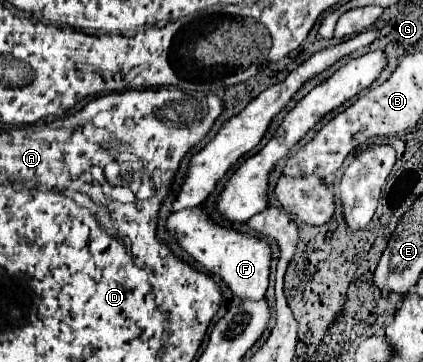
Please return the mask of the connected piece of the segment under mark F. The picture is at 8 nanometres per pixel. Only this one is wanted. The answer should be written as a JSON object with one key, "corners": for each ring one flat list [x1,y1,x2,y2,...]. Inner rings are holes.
{"corners":[[204,206,188,208,174,212,168,222,168,230,174,232,178,244,208,272,214,272,220,276,234,296,242,300,260,300,266,294,268,288,268,276,270,276,270,260,272,260,272,248,264,238,256,238,248,232,240,232,236,228,218,226,210,220]]}

